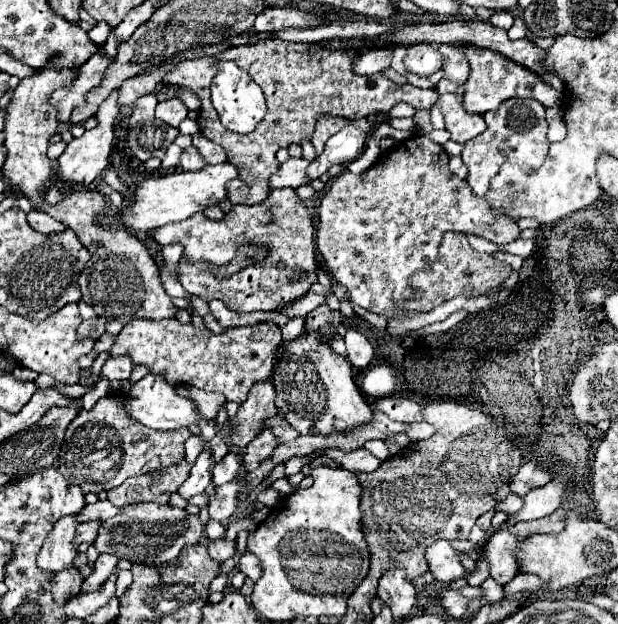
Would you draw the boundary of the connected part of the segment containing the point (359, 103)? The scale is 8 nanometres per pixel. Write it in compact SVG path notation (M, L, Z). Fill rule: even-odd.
M259 41L257 45L241 45L231 47L215 57L203 57L195 61L181 61L177 63L167 75L163 77L163 83L169 85L183 85L189 87L193 93L201 99L201 111L199 111L199 129L201 135L209 141L221 145L231 155L231 165L239 169L241 177L247 177L247 181L231 181L231 187L227 187L227 199L233 205L255 205L269 197L269 177L278 171L279 163L275 159L275 153L281 147L289 147L291 143L301 145L303 141L311 141L311 135L315 131L315 121L323 115L339 115L349 121L359 117L369 117L373 113L387 113L395 103L405 101L413 105L415 109L431 109L439 97L435 89L419 89L409 83L397 85L383 75L355 75L351 65L359 57L357 51L333 51L333 49L307 49L305 43L287 43L287 41ZM221 59L233 59L241 69L249 73L249 77L261 85L263 93L267 95L267 117L255 127L249 135L239 135L227 131L217 111L211 105L209 99L209 83L213 75L217 73L217 67L213 67L213 61Z

